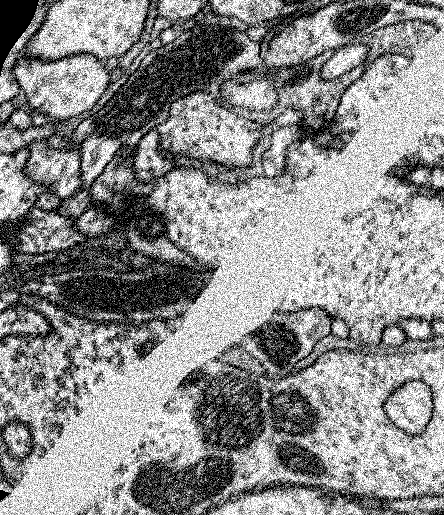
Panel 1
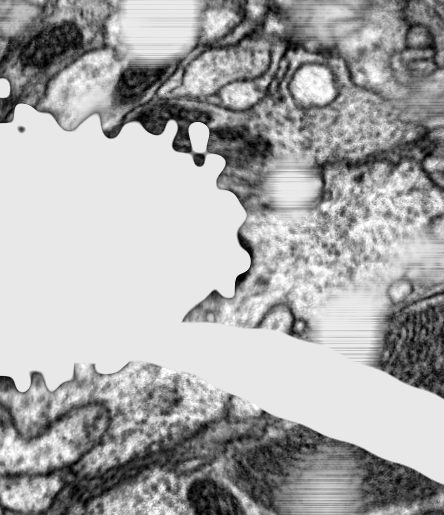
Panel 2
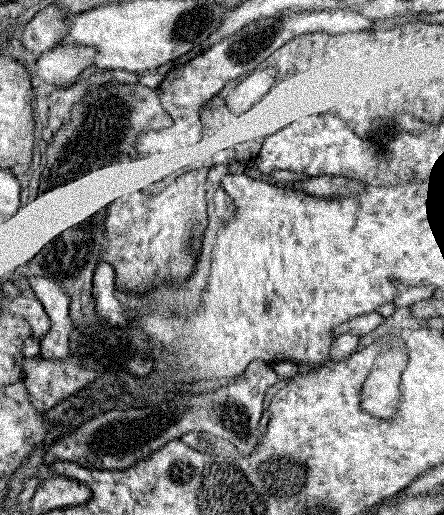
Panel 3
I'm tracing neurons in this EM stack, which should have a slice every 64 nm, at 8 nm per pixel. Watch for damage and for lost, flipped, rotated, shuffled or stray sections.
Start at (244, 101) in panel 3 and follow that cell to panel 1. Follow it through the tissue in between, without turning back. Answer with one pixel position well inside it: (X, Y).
(348, 57)

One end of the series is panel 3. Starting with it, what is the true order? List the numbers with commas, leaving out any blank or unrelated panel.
3, 1, 2

